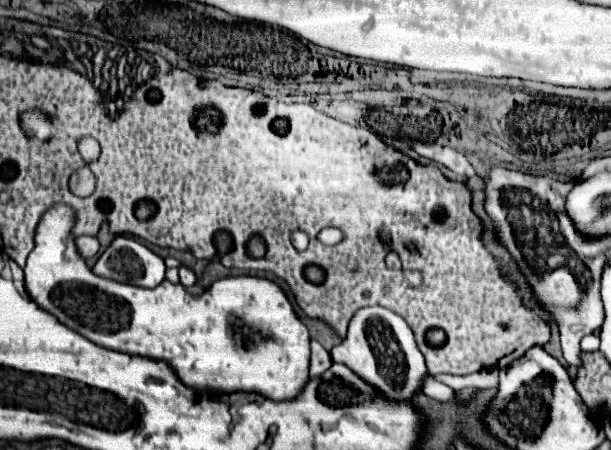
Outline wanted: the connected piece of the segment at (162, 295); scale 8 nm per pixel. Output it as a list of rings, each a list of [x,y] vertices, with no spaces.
[[[56,204],[44,212],[34,236],[36,248],[30,252],[24,266],[26,290],[30,298],[56,316],[62,324],[104,348],[164,360],[176,370],[178,378],[186,386],[192,386],[200,392],[244,390],[264,394],[272,400],[294,398],[300,394],[300,386],[308,382],[310,332],[300,322],[292,302],[276,282],[258,276],[228,276],[212,282],[212,286],[202,294],[190,294],[182,284],[164,280],[164,260],[128,236],[118,236],[98,258],[94,268],[90,268],[78,252],[76,236],[72,232],[74,226],[76,212],[68,204]]]

